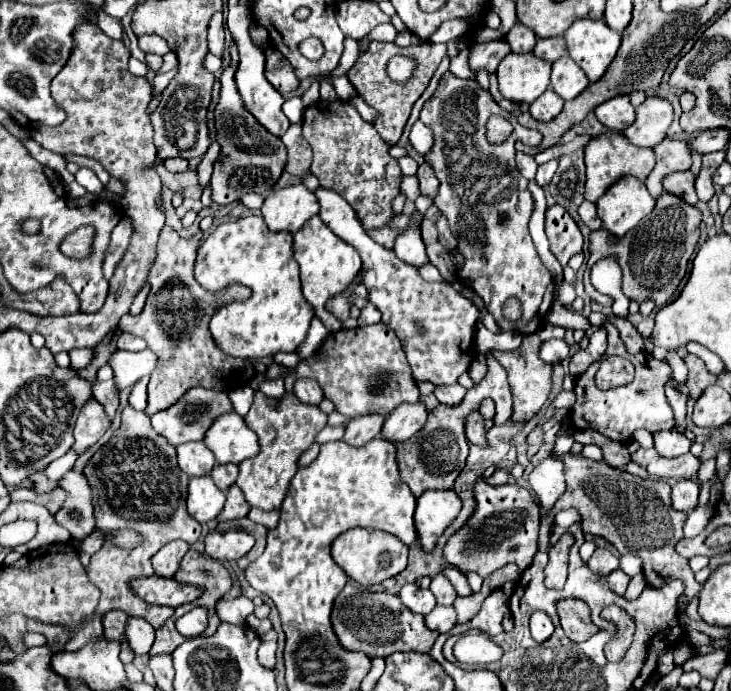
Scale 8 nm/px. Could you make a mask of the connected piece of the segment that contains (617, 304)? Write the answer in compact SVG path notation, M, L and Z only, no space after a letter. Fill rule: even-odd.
M603 258L595 263L591 269L590 279L597 291L613 298L614 315L625 318L630 300L622 292L622 271L616 258Z

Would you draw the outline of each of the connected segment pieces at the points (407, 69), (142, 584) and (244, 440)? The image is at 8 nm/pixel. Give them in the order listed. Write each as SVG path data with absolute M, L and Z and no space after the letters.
M397 56L397 58L391 58L389 64L387 64L387 76L397 82L397 84L403 84L411 78L415 70L415 60L409 58L409 56Z
M157 574L135 576L135 580L131 582L131 588L147 604L161 604L171 608L177 608L185 602L193 602L203 594L203 588L181 584L173 578L161 578Z
M235 412L219 416L219 420L215 420L215 424L207 430L203 442L215 454L217 464L241 464L241 460L259 454L257 434L247 428L245 420Z

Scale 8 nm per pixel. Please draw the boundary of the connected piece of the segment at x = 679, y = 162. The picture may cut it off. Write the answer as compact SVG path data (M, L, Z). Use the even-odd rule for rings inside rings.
M665 138L661 144L655 146L655 156L657 156L657 166L647 176L645 182L653 198L663 193L662 182L665 176L691 168L691 152L687 152L687 144L683 140Z

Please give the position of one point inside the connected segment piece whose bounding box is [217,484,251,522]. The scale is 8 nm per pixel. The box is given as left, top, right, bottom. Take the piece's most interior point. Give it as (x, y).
(237, 507)

